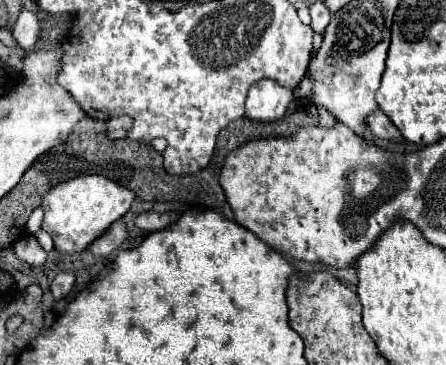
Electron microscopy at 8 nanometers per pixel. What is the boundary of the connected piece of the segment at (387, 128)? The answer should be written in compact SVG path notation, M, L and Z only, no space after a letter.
M381 110L371 112L371 116L369 116L369 120L367 120L367 128L369 128L375 136L379 136L379 138L401 140L401 134L397 132L397 128L393 126L393 122L391 122Z

